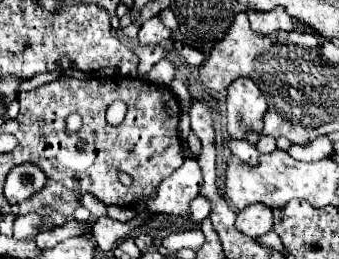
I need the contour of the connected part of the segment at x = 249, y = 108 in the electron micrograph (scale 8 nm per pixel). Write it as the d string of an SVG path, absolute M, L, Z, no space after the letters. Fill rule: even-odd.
M235 79L227 89L227 131L233 139L243 139L243 129L261 129L263 113L267 111L267 99L251 79ZM239 117L243 123L239 125Z

